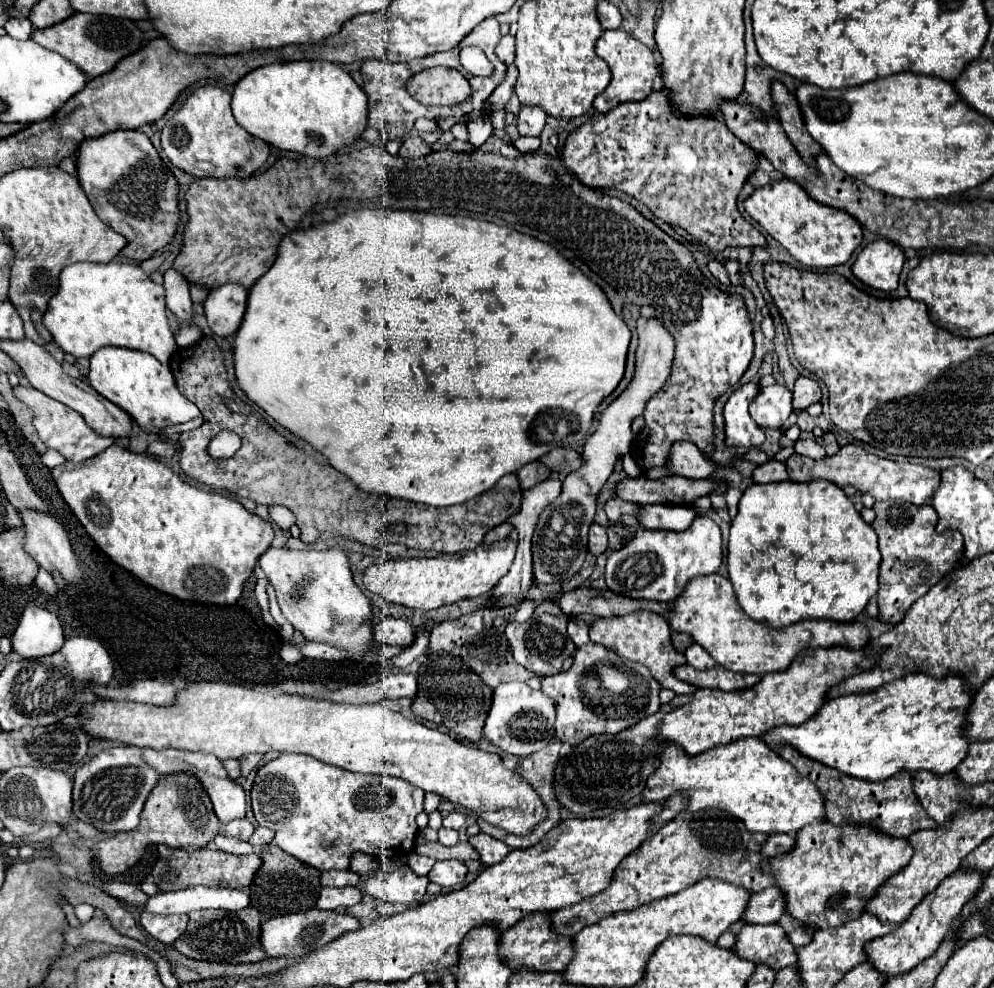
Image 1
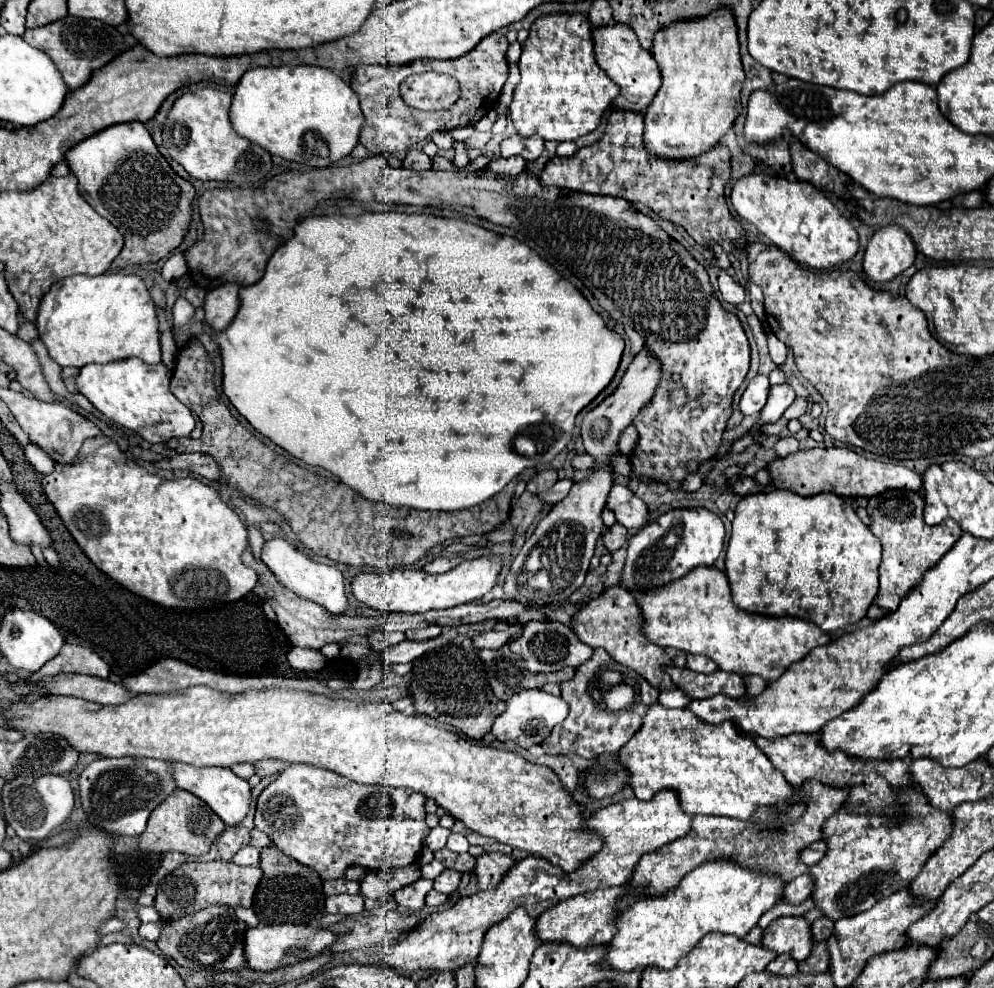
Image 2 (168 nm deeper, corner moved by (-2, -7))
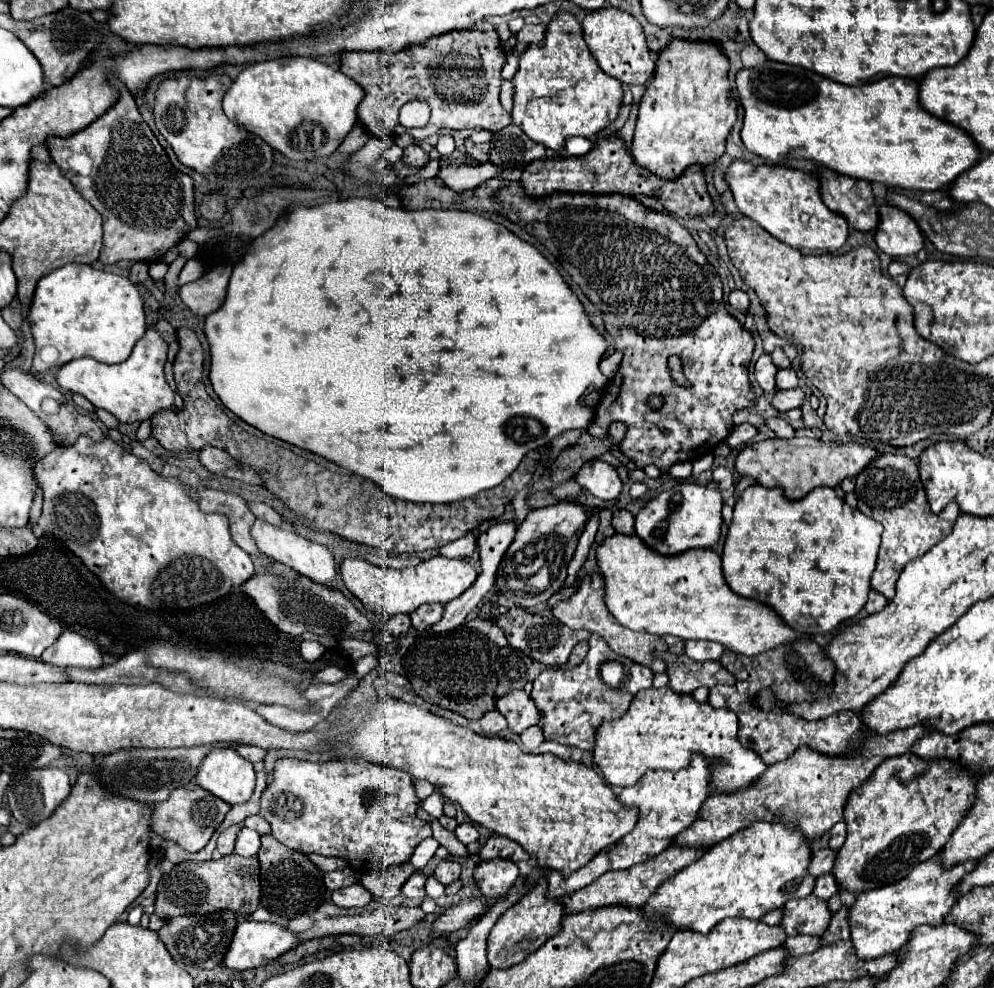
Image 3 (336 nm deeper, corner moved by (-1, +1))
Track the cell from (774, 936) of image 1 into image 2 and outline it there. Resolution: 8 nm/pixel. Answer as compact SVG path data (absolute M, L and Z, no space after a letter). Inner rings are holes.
M800 916L776 918L762 934L762 946L776 954L790 954L796 962L808 958L812 950L810 924Z

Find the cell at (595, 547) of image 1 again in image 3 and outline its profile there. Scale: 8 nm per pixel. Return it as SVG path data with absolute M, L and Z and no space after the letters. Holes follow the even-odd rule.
M617 510L613 514L613 526L621 534L633 534L635 532L635 518L629 510Z

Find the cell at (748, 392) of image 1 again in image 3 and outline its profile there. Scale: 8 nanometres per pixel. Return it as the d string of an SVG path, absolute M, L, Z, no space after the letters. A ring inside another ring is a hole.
M763 352L763 354L759 356L759 360L755 362L755 372L753 372L753 374L755 374L755 380L759 382L759 386L763 388L765 394L769 394L769 392L773 392L773 390L777 388L777 384L775 384L777 366L773 364L769 352Z

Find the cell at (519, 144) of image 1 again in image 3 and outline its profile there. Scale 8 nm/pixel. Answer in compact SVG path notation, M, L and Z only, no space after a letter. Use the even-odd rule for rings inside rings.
M491 162L475 164L475 166L471 166L471 164L461 164L461 166L449 164L437 172L437 178L441 178L443 184L449 186L451 190L465 192L465 190L471 190L471 188L479 186L481 182L485 182L493 176L499 176L499 172L501 172L501 168L491 164Z

